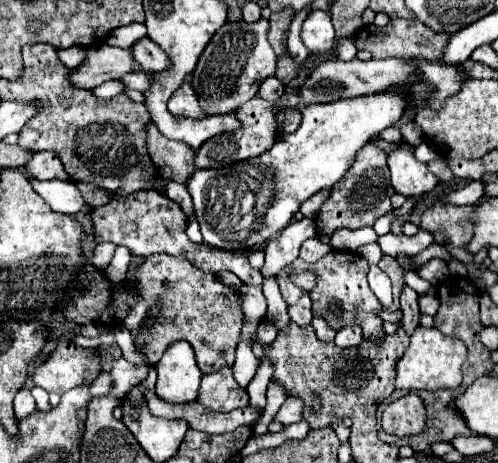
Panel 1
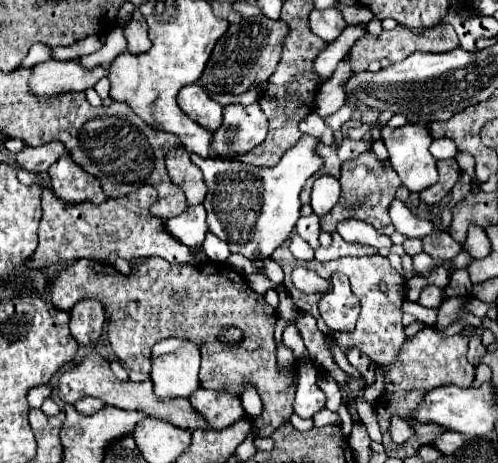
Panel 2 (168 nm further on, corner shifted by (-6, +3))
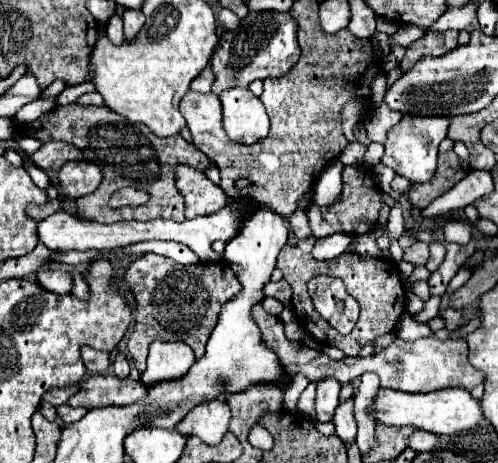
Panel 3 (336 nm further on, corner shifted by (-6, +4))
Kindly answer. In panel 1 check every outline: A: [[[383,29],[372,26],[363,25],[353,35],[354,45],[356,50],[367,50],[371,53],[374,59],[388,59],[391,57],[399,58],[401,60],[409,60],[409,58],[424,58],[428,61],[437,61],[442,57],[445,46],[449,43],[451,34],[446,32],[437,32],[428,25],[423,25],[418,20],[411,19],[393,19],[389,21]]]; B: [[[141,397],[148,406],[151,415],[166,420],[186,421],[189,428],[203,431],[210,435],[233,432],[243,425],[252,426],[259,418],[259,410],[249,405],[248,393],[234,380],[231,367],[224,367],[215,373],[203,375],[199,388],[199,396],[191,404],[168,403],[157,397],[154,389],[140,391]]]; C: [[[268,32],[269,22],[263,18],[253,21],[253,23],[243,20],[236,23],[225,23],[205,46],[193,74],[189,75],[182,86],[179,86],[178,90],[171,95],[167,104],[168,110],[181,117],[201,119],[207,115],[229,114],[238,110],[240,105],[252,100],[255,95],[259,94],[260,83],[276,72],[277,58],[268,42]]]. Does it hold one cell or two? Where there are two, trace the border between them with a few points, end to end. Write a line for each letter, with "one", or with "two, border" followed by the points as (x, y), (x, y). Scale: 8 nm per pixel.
A: one
B: two, border (195, 400), (219, 412), (230, 412), (235, 408), (249, 405)
C: two, border (188, 79), (197, 97), (199, 106), (207, 114)

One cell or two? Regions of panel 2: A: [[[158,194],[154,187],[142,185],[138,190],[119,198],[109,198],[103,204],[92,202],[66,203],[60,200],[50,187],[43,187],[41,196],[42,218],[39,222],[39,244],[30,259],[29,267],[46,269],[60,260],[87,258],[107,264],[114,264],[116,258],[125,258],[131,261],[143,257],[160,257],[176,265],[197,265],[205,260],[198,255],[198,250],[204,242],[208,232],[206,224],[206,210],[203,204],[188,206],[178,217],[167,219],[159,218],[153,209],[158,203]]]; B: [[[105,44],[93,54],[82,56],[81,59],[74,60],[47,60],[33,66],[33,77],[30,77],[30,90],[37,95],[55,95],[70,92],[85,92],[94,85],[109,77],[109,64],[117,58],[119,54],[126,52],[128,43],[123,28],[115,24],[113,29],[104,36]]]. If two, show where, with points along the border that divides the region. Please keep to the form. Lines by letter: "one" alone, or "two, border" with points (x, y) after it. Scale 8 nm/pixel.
A: two, border (165, 221), (165, 227), (173, 235), (197, 250)
B: two, border (81, 59), (81, 63), (86, 67), (101, 63), (108, 65)

